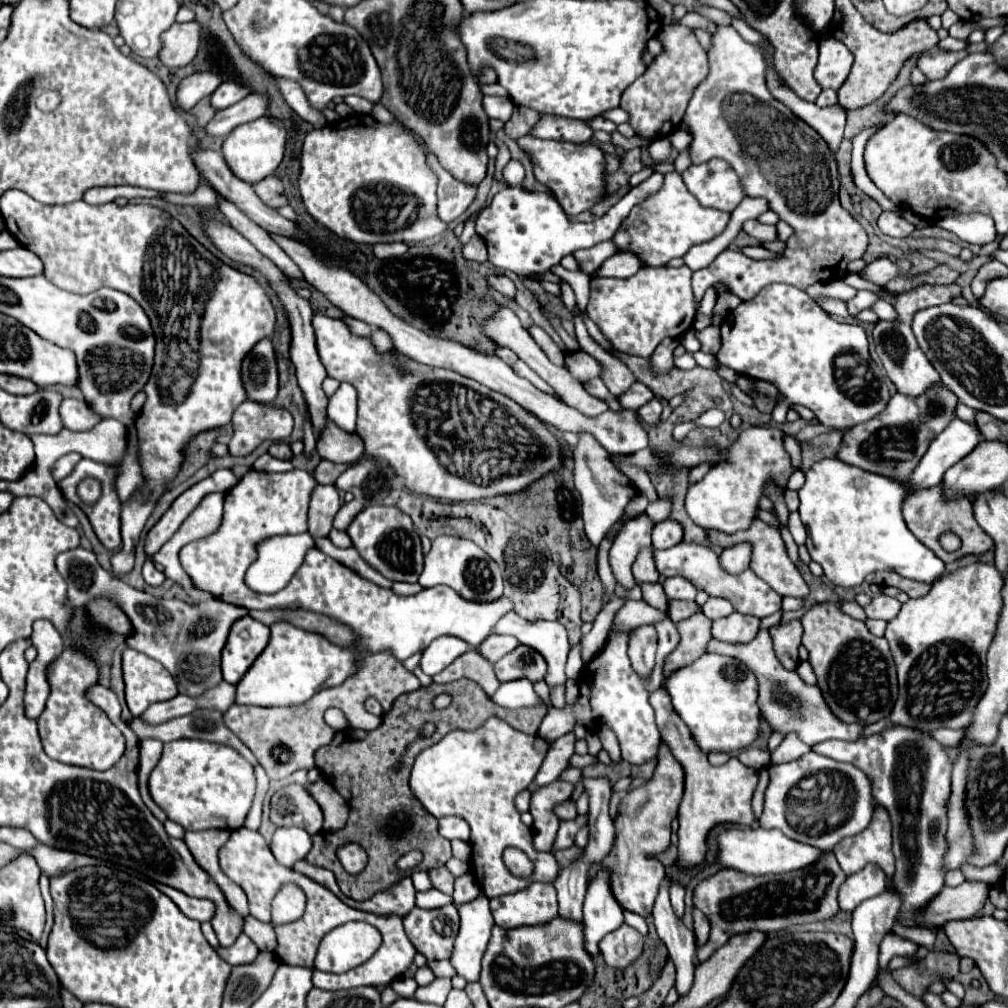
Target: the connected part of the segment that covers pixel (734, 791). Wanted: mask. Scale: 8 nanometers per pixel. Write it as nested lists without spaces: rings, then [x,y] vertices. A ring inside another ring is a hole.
[[[658,688],[650,694],[650,704],[656,712],[656,724],[662,736],[662,742],[668,744],[672,756],[682,764],[686,782],[684,782],[684,798],[680,802],[678,810],[678,820],[680,820],[680,830],[678,830],[678,864],[680,866],[692,866],[700,864],[706,854],[706,836],[708,832],[722,822],[730,824],[744,824],[750,826],[754,822],[752,814],[752,794],[758,784],[758,770],[744,766],[738,758],[730,758],[722,766],[712,766],[706,758],[704,752],[698,750],[698,746],[692,740],[692,734],[688,726],[680,720],[676,714],[670,696],[664,688]]]

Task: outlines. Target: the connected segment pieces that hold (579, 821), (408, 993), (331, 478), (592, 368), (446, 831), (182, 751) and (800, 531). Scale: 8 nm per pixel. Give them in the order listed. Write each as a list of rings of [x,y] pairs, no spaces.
[[[588,814],[584,816],[576,816],[574,820],[564,820],[560,822],[560,830],[558,830],[558,840],[556,840],[556,850],[560,848],[570,848],[574,844],[574,836],[576,832],[588,824]]]
[[[400,976],[392,982],[392,990],[400,996],[400,998],[412,998],[414,992],[416,992],[418,984],[414,978],[408,978],[408,976]]]
[[[322,459],[318,466],[316,466],[316,472],[314,472],[316,482],[322,485],[334,484],[336,478],[338,478],[348,466],[350,466],[350,464],[334,464],[334,462],[330,462],[330,460]]]
[[[578,351],[567,355],[565,363],[568,371],[574,376],[574,378],[582,383],[593,378],[601,378],[601,365],[585,352]]]
[[[446,816],[438,820],[438,832],[448,838],[448,840],[468,840],[470,836],[470,826],[464,818],[456,818],[456,816]]]
[[[199,739],[174,740],[164,744],[162,758],[148,780],[152,800],[170,820],[182,824],[186,830],[240,828],[252,806],[254,786],[254,770],[242,754],[229,746]]]
[[[790,512],[790,516],[788,516],[788,530],[794,536],[796,544],[804,544],[806,542],[806,528],[802,526],[802,520],[800,520],[798,512]]]

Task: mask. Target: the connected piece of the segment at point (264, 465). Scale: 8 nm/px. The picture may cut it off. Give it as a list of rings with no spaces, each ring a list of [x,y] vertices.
[[[269,453],[260,456],[253,464],[253,469],[263,472],[287,472],[294,469],[289,460],[280,460],[272,457]]]

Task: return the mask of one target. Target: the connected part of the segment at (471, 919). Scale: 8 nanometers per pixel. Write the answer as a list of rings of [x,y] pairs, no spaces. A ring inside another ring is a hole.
[[[480,894],[472,902],[458,906],[458,912],[460,932],[454,942],[450,964],[454,966],[458,976],[474,982],[480,976],[480,960],[490,940],[490,928],[494,926],[494,918],[488,906],[488,898],[484,894]]]

